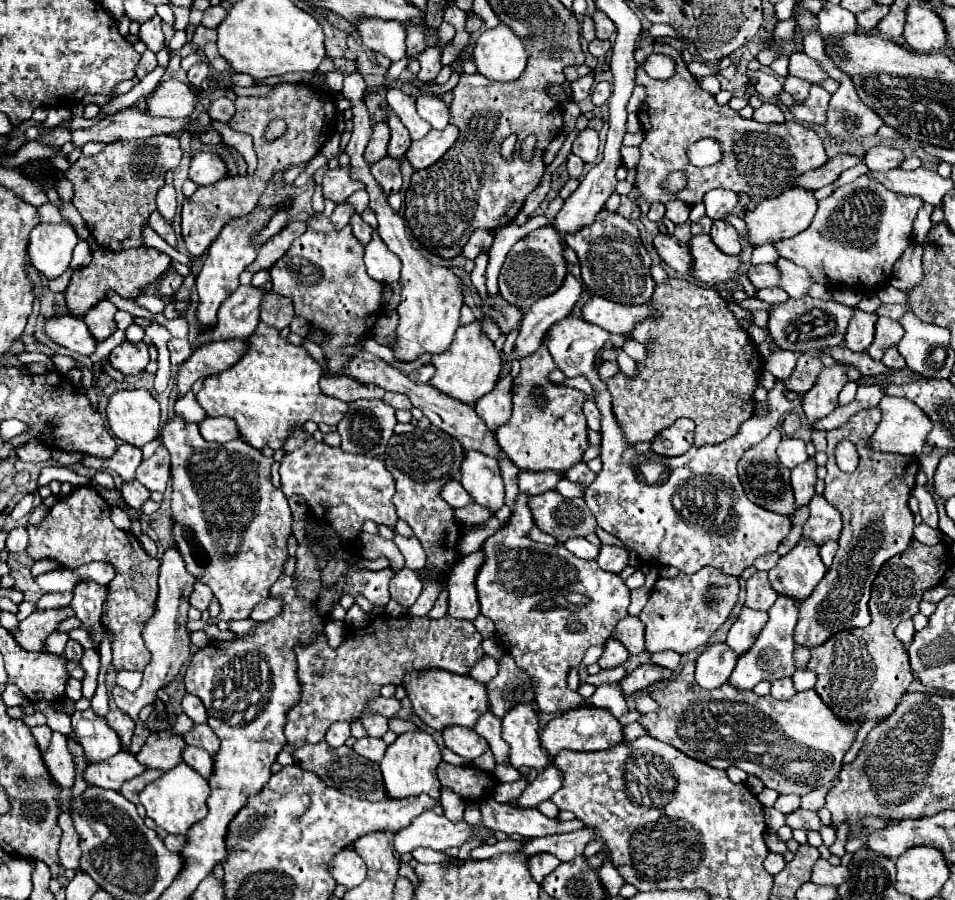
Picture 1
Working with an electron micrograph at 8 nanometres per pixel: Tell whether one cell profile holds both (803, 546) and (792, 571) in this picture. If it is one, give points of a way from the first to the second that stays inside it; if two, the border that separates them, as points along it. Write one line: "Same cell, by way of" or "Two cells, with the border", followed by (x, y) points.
Same cell, by way of (793, 559)

